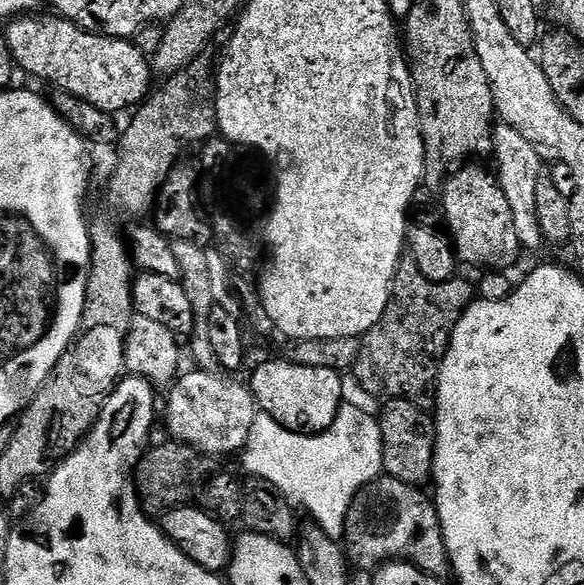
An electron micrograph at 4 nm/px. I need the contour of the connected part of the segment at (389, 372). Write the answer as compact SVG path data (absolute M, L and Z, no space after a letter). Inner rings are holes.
M411 257L401 258L396 266L396 277L392 284L392 296L382 317L360 339L360 352L354 368L354 374L367 393L381 400L410 399L424 401L433 394L436 381L440 377L440 363L452 340L458 321L464 316L464 310L474 301L474 287L468 283L432 283L418 269Z

